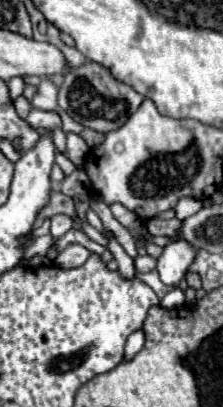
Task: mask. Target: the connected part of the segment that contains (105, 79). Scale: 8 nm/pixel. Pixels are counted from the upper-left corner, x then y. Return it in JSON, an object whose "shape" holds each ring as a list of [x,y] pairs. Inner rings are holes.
{"shape":[[[86,62],[64,74],[64,84],[60,86],[60,96],[58,96],[58,106],[70,118],[84,124],[86,128],[106,134],[110,130],[120,128],[128,120],[128,116],[132,116],[138,110],[142,100],[144,100],[142,94],[138,94],[132,86],[116,80],[108,68],[96,62]]]}

